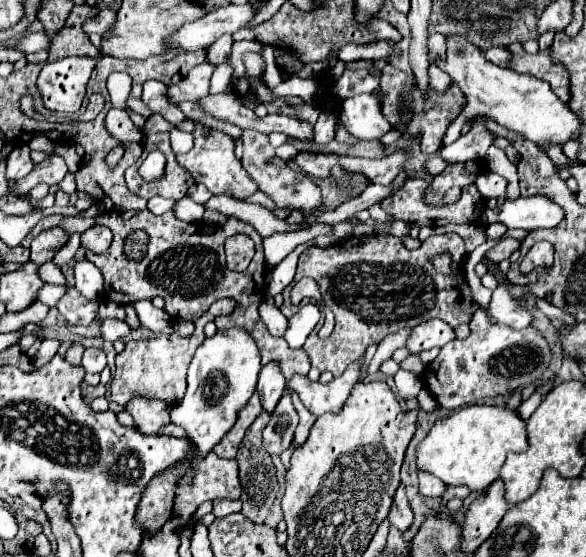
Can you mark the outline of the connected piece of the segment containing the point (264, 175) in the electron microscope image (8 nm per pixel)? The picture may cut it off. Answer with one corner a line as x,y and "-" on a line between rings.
247,128
247,130
243,130
241,140
243,140
243,158
241,158
241,162
243,162
245,170
259,184
259,190
269,194
277,202
277,206
281,206
281,208
287,206
291,210
301,210
305,214
311,214
321,206
319,186
309,176
305,176
303,172
291,170
281,158
277,158
277,154
275,154
275,150
269,144
269,138
265,134
261,134
259,130

